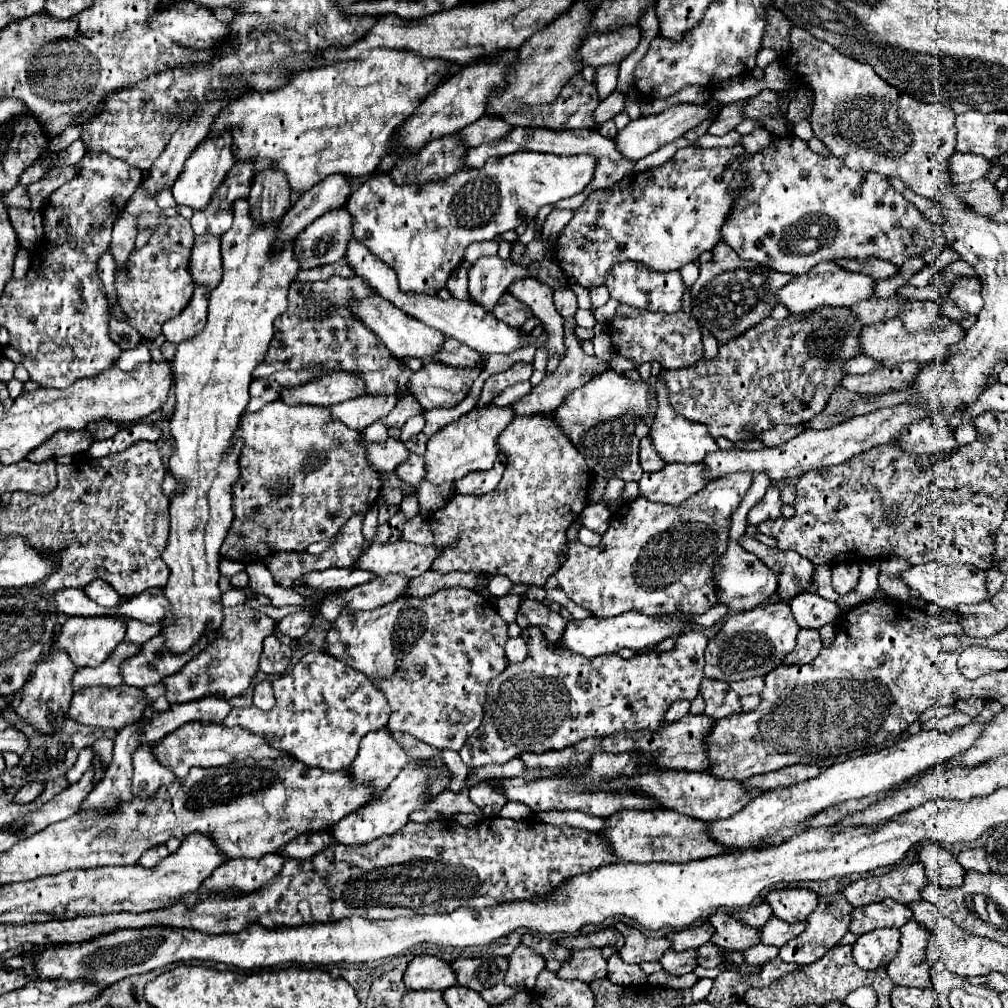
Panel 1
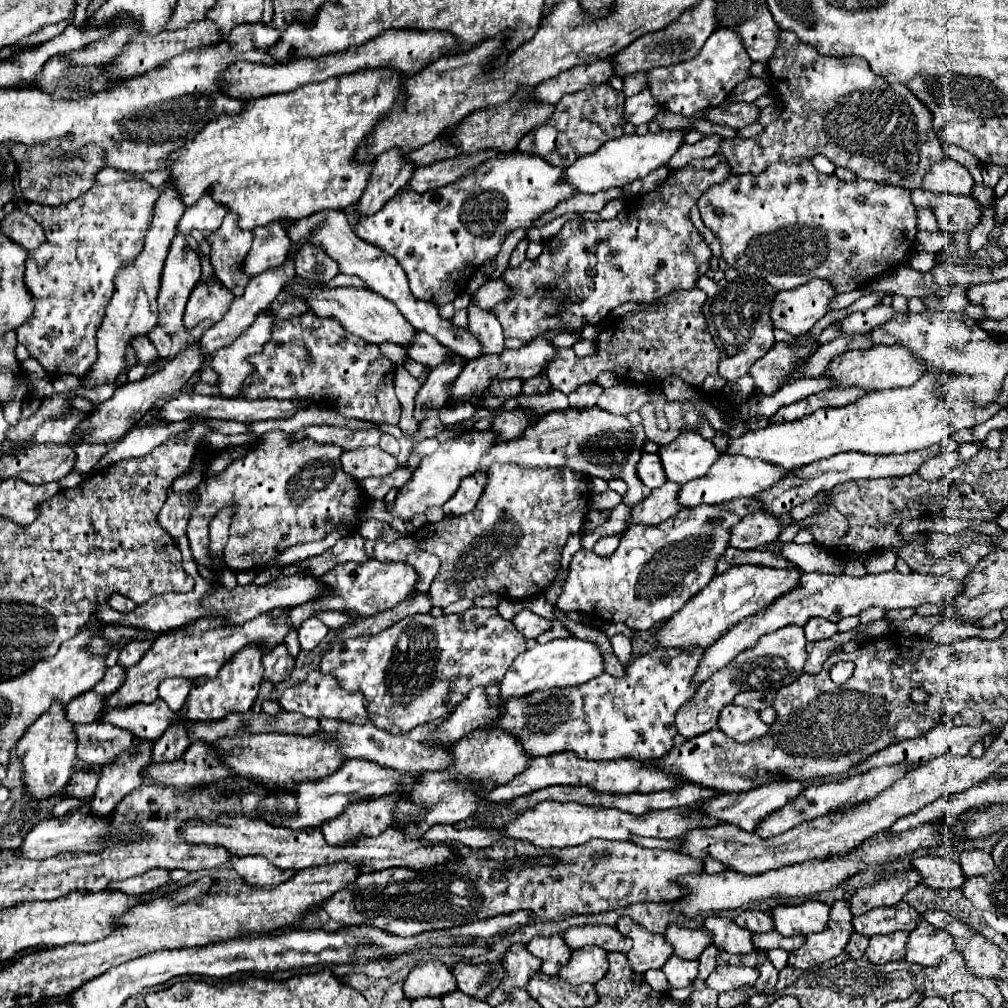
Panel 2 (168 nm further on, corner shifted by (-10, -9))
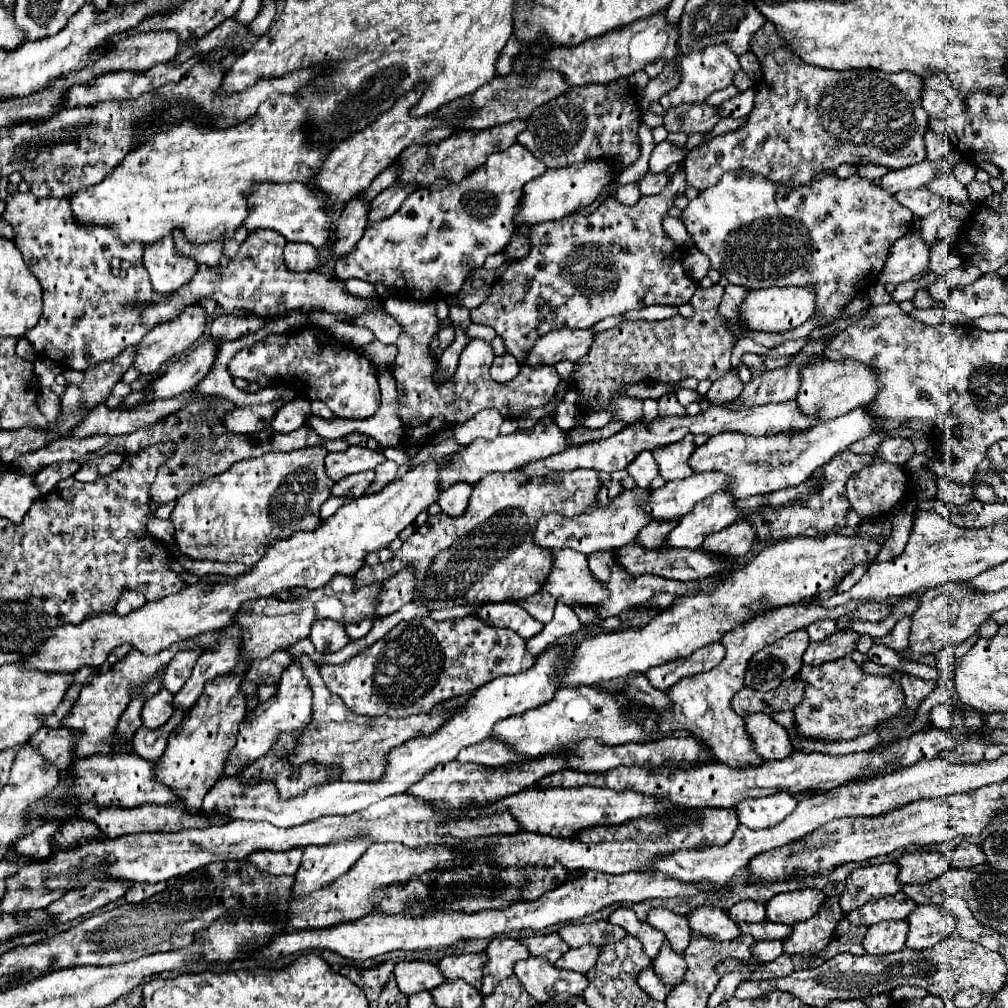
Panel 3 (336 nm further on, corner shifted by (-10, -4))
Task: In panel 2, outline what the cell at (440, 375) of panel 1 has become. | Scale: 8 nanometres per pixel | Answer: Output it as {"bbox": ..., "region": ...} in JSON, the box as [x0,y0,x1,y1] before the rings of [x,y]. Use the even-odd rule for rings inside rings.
{"bbox":[450,338,556,400],"region":[[[534,338],[534,342],[528,342],[520,350],[504,350],[498,358],[474,358],[468,360],[462,374],[456,378],[456,382],[450,386],[452,398],[456,400],[466,400],[474,394],[482,394],[482,390],[490,388],[490,382],[494,378],[510,380],[510,378],[520,378],[520,380],[530,380],[546,370],[546,366],[554,360],[556,356],[556,346],[552,346],[552,340],[548,338]]]}

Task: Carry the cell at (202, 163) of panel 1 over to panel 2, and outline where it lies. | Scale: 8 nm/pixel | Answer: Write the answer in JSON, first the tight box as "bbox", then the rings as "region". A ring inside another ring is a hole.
{"bbox":[178,198,226,234],"region":[[[202,198],[198,206],[190,206],[190,210],[184,210],[184,216],[178,224],[178,232],[190,234],[192,230],[202,230],[202,232],[216,232],[226,216],[226,210],[222,206],[214,206],[208,198]]]}

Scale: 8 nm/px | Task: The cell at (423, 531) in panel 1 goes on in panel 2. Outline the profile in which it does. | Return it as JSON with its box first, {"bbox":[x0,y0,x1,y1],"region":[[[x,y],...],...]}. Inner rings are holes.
{"bbox":[406,550,440,598],"region":[[[416,550],[414,554],[410,554],[410,556],[406,558],[406,564],[412,566],[414,572],[418,574],[418,580],[416,580],[416,584],[414,584],[414,590],[412,590],[412,594],[410,594],[408,598],[414,598],[414,596],[420,594],[420,592],[422,592],[422,594],[428,592],[428,588],[430,588],[430,584],[432,584],[432,580],[434,580],[434,574],[438,572],[438,566],[440,566],[438,558],[434,558],[432,554],[426,554],[426,552],[422,552],[422,550]]]}

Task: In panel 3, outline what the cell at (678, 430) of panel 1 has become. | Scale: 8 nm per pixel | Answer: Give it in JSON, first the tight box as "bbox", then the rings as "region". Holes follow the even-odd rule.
{"bbox":[654,433,696,481],"region":[[[688,433],[682,441],[676,441],[674,445],[664,445],[662,449],[654,449],[654,459],[660,467],[660,475],[666,481],[676,481],[676,479],[686,479],[690,475],[694,475],[694,469],[690,469],[690,465],[686,465],[686,461],[690,459],[690,453],[694,453],[696,443],[694,443],[694,435]]]}

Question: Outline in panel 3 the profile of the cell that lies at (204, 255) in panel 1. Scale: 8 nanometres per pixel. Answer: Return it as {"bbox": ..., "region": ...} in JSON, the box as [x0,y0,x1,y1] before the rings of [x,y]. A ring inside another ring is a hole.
{"bbox":[134,305,208,375],"region":[[[190,305],[190,309],[186,309],[186,313],[182,313],[182,317],[178,317],[178,321],[170,321],[170,325],[158,325],[158,329],[152,329],[138,343],[138,351],[136,351],[136,357],[134,357],[134,367],[138,371],[142,371],[144,375],[156,373],[160,369],[160,365],[166,363],[170,357],[180,355],[180,353],[188,351],[190,347],[194,347],[194,343],[198,343],[204,337],[206,325],[208,325],[206,309],[202,305]]]}

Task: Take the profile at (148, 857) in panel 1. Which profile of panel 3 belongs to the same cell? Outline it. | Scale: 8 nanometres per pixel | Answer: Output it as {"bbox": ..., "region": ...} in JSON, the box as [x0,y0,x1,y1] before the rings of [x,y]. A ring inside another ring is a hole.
{"bbox":[48,879,134,925],"region":[[[94,879],[82,889],[72,889],[54,901],[48,909],[54,925],[62,925],[80,915],[92,913],[110,901],[120,899],[134,883],[128,879]]]}

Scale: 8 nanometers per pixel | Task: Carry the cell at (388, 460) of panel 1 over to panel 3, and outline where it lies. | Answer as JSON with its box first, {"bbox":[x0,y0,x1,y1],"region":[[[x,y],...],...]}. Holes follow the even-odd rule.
{"bbox":[326,445,386,481],"region":[[[352,445],[346,451],[326,455],[326,473],[332,481],[340,481],[342,477],[348,477],[350,473],[362,473],[368,469],[376,469],[384,461],[386,457],[380,451],[374,451],[370,447]]]}

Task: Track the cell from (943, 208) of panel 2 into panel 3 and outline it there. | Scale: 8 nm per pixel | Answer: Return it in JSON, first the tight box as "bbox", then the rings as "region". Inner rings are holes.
{"bbox":[894,189,946,217],"region":[[[914,189],[914,191],[902,191],[894,195],[896,201],[906,205],[916,217],[926,217],[928,213],[938,211],[946,201],[944,197],[938,197],[936,193],[930,193],[928,189]]]}

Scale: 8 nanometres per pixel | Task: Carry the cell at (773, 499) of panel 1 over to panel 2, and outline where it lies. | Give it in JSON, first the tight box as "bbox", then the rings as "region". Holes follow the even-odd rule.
{"bbox":[730,512,780,550],"region":[[[752,512],[730,528],[730,546],[738,550],[756,550],[776,540],[780,534],[780,522],[770,514]]]}

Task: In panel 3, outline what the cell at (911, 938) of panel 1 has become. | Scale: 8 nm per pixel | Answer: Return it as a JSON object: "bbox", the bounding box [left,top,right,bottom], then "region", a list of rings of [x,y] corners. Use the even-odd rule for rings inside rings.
{"bbox":[908,905,956,949],"region":[[[918,905],[908,917],[908,939],[910,949],[932,949],[956,929],[956,921],[948,915],[942,905]]]}

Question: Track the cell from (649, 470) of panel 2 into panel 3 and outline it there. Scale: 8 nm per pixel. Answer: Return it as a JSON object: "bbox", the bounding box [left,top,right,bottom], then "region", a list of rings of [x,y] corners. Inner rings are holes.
{"bbox":[628,451,658,487],"region":[[[642,451],[630,465],[628,473],[634,477],[638,487],[650,487],[650,481],[658,475],[658,465],[652,457],[652,451]]]}

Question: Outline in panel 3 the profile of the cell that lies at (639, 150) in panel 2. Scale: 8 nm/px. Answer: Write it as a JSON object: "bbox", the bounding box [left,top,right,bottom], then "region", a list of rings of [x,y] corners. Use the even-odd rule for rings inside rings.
{"bbox":[516,157,614,223],"region":[[[606,157],[602,161],[582,161],[582,165],[570,165],[566,169],[548,169],[534,181],[526,185],[526,193],[522,199],[522,209],[516,217],[516,223],[542,223],[542,221],[556,221],[566,215],[570,215],[576,207],[594,203],[602,189],[612,183],[614,177],[610,177],[614,169],[610,169],[610,161]]]}

